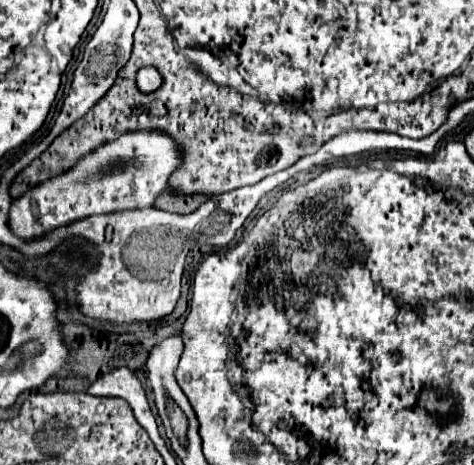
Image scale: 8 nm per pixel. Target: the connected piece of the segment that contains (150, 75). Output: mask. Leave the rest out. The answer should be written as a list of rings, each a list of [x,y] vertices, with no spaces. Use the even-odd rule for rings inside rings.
[[[142,68],[142,72],[138,72],[138,88],[140,88],[140,92],[154,92],[156,82],[162,82],[162,78],[154,68]]]

